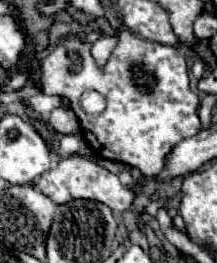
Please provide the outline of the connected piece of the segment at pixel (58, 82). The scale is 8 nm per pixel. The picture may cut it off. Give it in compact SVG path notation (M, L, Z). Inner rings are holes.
M123 29L119 43L105 65L105 71L101 71L89 51L99 37L99 31L87 31L83 39L59 45L43 65L47 89L57 89L57 95L73 101L73 111L81 121L83 135L97 157L127 163L131 167L137 167L145 175L155 175L163 167L163 157L167 157L167 149L171 149L171 145L177 145L179 141L199 133L199 97L189 87L185 59L171 45L143 41L129 29ZM69 53L77 53L81 57L81 71L73 73L73 61L69 59ZM135 67L153 73L157 85L151 89L137 87L133 83ZM85 91L99 91L105 97L107 107L103 113L89 115L83 111L79 99Z

